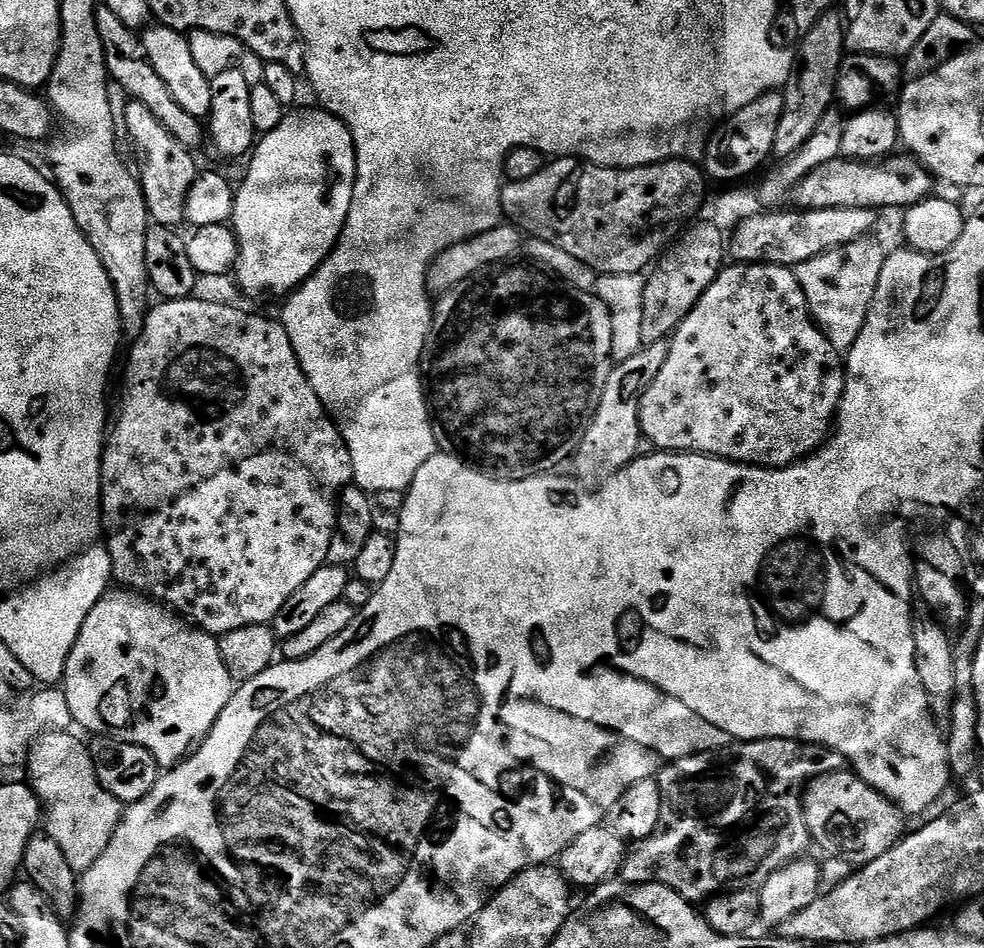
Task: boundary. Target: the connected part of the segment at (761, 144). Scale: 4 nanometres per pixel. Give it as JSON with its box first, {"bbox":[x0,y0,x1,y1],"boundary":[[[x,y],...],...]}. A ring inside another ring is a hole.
{"bbox":[702,90,784,182],"boundary":[[[773,90],[764,96],[759,96],[750,106],[738,110],[733,116],[729,116],[709,135],[706,143],[703,145],[704,164],[702,168],[709,177],[716,180],[732,180],[728,182],[740,182],[743,176],[748,176],[764,159],[773,155],[775,135],[778,131],[779,118],[783,115],[784,98],[779,91]]]}

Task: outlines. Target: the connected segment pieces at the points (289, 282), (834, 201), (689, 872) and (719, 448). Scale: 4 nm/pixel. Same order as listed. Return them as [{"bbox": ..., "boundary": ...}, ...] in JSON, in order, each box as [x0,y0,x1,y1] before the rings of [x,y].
[{"bbox":[231,110,356,296],"boundary":[[[323,110],[316,112],[296,112],[285,115],[284,121],[278,126],[278,130],[263,133],[251,153],[252,165],[244,176],[244,185],[237,187],[234,192],[232,206],[231,227],[234,229],[238,241],[238,259],[234,269],[234,276],[240,279],[240,284],[252,296],[260,296],[264,291],[291,293],[300,287],[317,268],[324,262],[325,256],[336,247],[340,232],[344,229],[346,218],[350,214],[352,195],[356,185],[356,147],[352,141],[350,130],[337,116],[332,116]]]},{"bbox":[791,154,934,210],"boundary":[[[911,154],[889,155],[887,158],[875,162],[865,162],[837,158],[818,166],[802,182],[798,182],[792,191],[791,199],[796,200],[795,207],[800,210],[813,208],[826,210],[827,208],[900,208],[907,210],[912,205],[929,199],[933,195],[932,184],[934,177],[915,156]]]},{"bbox":[618,740,846,902],"boundary":[[[745,740],[743,742],[733,743],[731,746],[725,746],[716,749],[714,752],[696,752],[692,756],[687,756],[681,760],[673,760],[671,764],[665,764],[654,779],[658,790],[660,791],[660,817],[658,826],[651,832],[645,840],[639,841],[636,848],[625,855],[620,863],[618,876],[626,884],[661,884],[670,890],[677,892],[682,898],[689,902],[707,901],[714,897],[721,890],[727,889],[731,880],[740,880],[743,876],[748,876],[752,871],[767,874],[776,872],[786,864],[794,860],[801,859],[805,855],[804,851],[810,848],[810,837],[808,827],[804,821],[803,815],[796,814],[793,820],[788,820],[788,795],[797,788],[803,789],[809,780],[816,776],[824,776],[827,772],[839,772],[845,767],[846,762],[836,752],[829,748],[822,748],[818,744],[802,744],[799,740]]]},{"bbox":[640,263,846,468],"boundary":[[[733,263],[731,267],[725,267],[720,272],[672,332],[672,349],[669,350],[668,357],[661,362],[656,377],[653,375],[649,379],[647,388],[640,396],[640,431],[643,439],[653,444],[653,449],[662,452],[698,452],[701,456],[716,456],[719,460],[730,460],[734,464],[755,464],[757,468],[786,468],[797,460],[811,456],[833,431],[836,409],[840,407],[840,399],[844,393],[846,368],[842,363],[841,353],[816,327],[816,321],[808,311],[802,286],[797,282],[792,268],[783,268],[781,264],[738,263]]]}]

